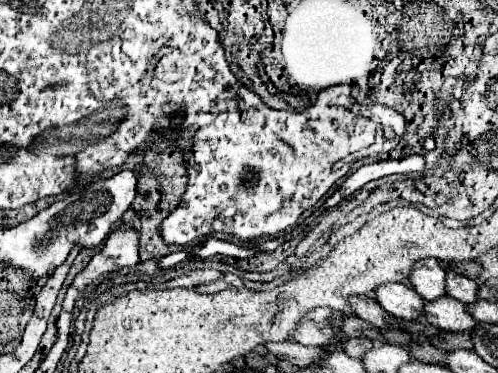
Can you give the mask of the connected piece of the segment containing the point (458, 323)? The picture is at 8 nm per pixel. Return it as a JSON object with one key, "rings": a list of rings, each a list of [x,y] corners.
{"rings":[[[448,295],[436,301],[426,301],[426,321],[442,331],[454,333],[466,333],[478,327],[478,321],[468,311],[468,305]]]}

